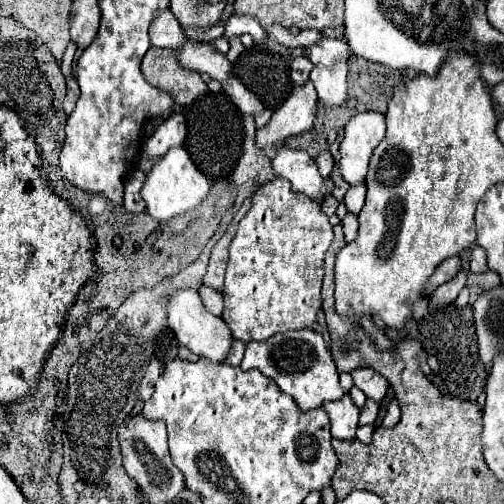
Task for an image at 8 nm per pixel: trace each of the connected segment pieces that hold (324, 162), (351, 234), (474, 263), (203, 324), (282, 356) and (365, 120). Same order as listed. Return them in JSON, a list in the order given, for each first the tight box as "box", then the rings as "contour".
[{"box":[317,150,333,178],"contour":[[[325,150],[321,156],[317,156],[317,166],[319,166],[319,172],[321,172],[321,176],[323,178],[327,178],[329,174],[331,174],[331,170],[333,170],[333,156],[331,156],[331,152],[329,150]]]},{"box":[341,212,357,244],"contour":[[[349,212],[341,224],[343,224],[345,240],[347,240],[347,244],[351,244],[351,242],[357,238],[357,218],[355,218],[355,216]]]},{"box":[471,248,487,274],"contour":[[[473,248],[473,252],[471,252],[471,272],[475,272],[475,274],[483,274],[483,272],[487,272],[487,256],[485,256],[485,252],[481,250],[481,248]]]},{"box":[167,288,233,362],"contour":[[[193,288],[177,290],[173,296],[167,300],[167,322],[171,332],[175,334],[175,340],[179,346],[189,348],[195,356],[207,358],[211,362],[223,362],[225,354],[229,352],[229,346],[233,342],[231,330],[225,326],[225,322],[213,314],[209,314],[201,302],[201,296]]]},{"box":[241,328,345,412],"contour":[[[309,328],[277,334],[263,342],[249,342],[241,368],[245,372],[257,368],[263,376],[277,382],[277,386],[285,394],[293,396],[293,400],[297,402],[297,406],[303,412],[319,408],[325,402],[341,400],[345,396],[345,390],[339,384],[339,374],[335,370],[335,362],[327,350],[323,338]]]},{"box":[339,112,385,184],"contour":[[[379,112],[357,114],[347,122],[345,138],[339,146],[339,172],[347,184],[365,184],[371,154],[383,138],[385,118]]]}]

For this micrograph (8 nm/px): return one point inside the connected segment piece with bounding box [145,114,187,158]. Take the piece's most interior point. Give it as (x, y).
(172, 132)

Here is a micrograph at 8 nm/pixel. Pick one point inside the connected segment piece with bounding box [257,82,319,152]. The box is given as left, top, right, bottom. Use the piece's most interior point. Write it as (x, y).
(296, 116)

